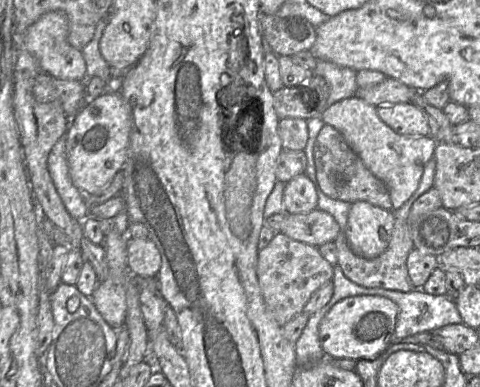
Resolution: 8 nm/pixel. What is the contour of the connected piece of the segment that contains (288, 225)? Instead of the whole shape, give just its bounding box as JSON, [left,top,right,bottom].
[280,208,341,247]

